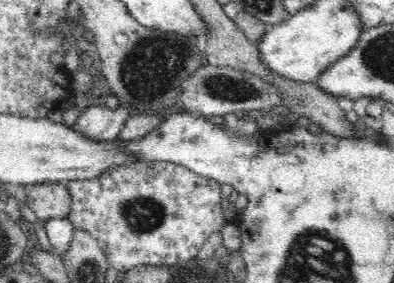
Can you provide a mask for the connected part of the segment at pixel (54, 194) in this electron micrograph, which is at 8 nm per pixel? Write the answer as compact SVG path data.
M46 182L35 185L31 192L27 192L26 204L33 210L41 222L51 218L67 217L71 210L71 195L65 184Z

